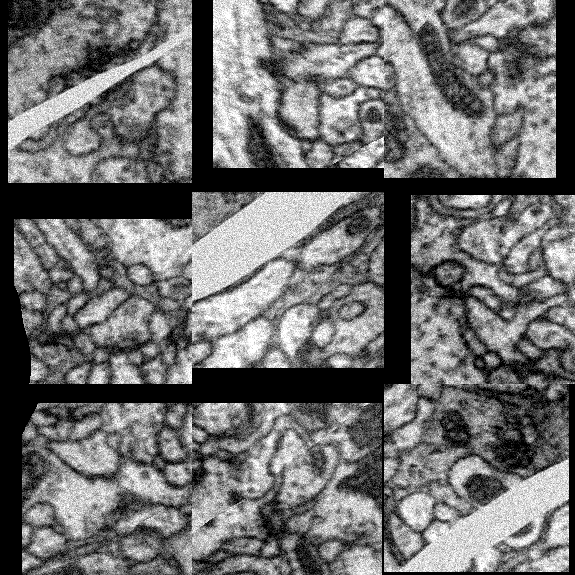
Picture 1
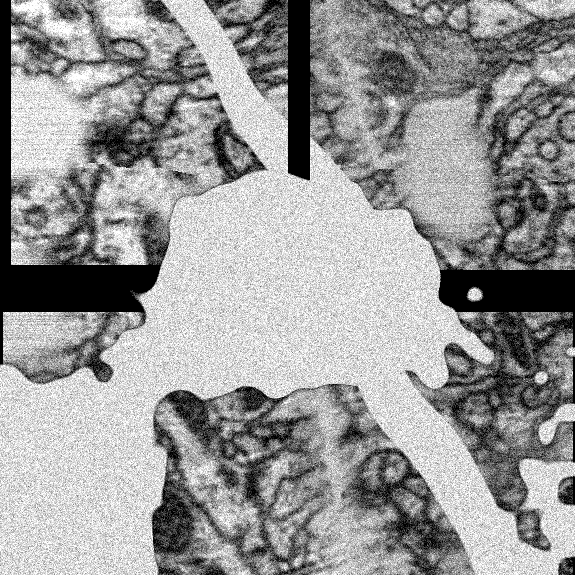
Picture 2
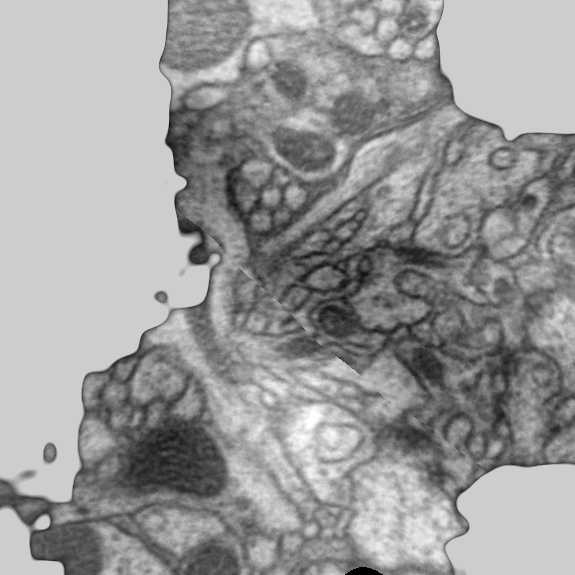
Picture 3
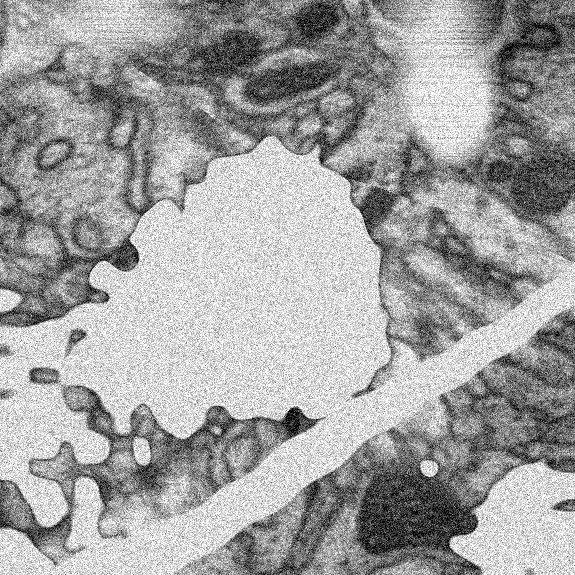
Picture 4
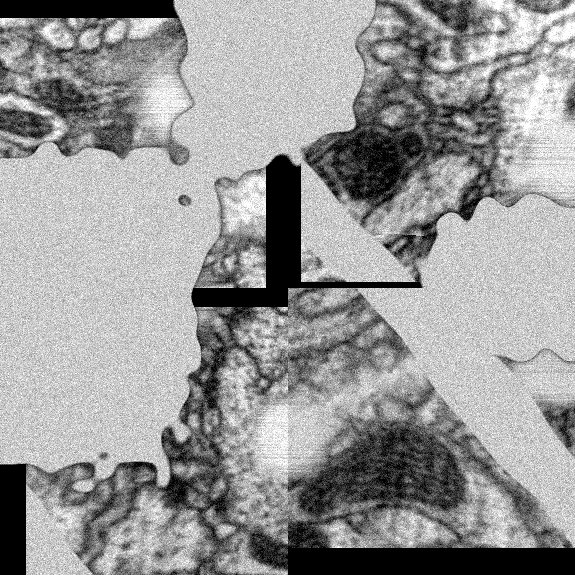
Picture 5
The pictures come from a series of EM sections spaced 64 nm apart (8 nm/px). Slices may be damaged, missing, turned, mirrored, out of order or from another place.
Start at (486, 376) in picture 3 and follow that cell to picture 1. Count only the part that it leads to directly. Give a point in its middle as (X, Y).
(491, 240)

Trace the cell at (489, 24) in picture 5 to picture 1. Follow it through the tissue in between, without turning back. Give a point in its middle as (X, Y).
(139, 276)

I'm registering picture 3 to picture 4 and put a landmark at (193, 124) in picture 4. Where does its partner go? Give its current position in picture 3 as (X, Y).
(397, 156)

